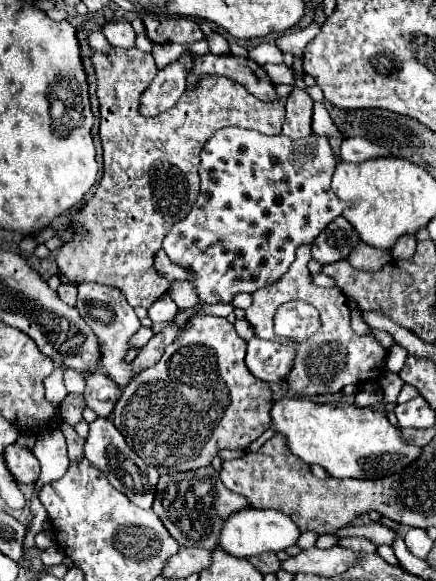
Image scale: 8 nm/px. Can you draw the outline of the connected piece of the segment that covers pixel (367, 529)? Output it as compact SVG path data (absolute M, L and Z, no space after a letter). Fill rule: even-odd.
M378 523L348 525L348 527L342 527L342 531L336 531L336 535L338 537L364 537L364 539L370 539L376 547L390 545L394 539L394 531L388 527L382 527Z

